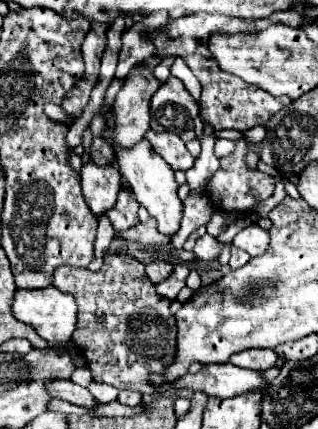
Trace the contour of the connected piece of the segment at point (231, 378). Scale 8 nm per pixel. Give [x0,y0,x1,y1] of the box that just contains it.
[175,363,267,397]

